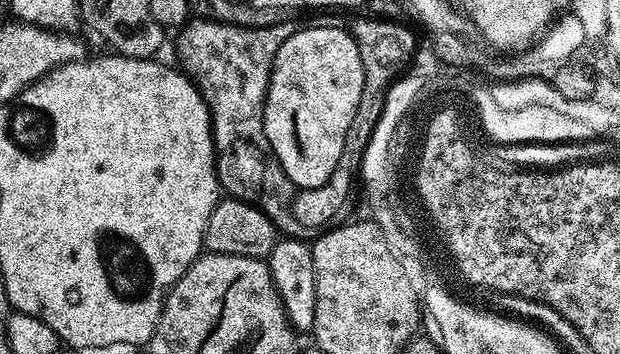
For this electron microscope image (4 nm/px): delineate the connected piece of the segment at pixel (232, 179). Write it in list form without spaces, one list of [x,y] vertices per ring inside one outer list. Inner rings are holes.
[[[192,18],[178,32],[174,40],[178,55],[178,66],[184,75],[194,83],[211,113],[211,130],[215,141],[215,170],[220,188],[230,198],[244,199],[259,211],[265,212],[284,236],[299,237],[305,228],[295,216],[297,188],[274,155],[269,153],[267,135],[263,132],[263,104],[267,102],[267,86],[271,84],[271,67],[275,55],[297,27],[294,22],[268,27],[234,27],[228,23],[214,23],[212,19]],[[243,143],[259,143],[255,151],[247,152]]]

